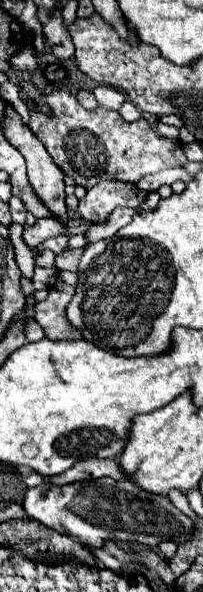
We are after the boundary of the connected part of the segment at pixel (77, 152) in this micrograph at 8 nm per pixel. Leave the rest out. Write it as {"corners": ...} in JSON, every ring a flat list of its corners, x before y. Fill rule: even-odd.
{"corners":[[32,82,20,84,26,94,28,110,30,110,30,130,44,142,48,154,58,164,58,168,76,180,78,186,92,188,104,178,118,178,124,182,138,182,146,174,160,172,162,168,184,166,186,156,178,142,162,138,156,130,144,120,126,122,118,112,98,108,94,112,84,110,74,94,66,90,54,90,50,94,38,92],[38,104,48,104,52,108,52,116,38,112]]}

